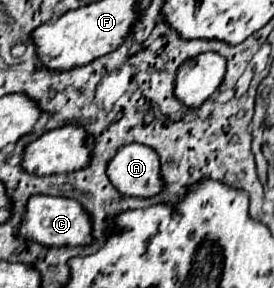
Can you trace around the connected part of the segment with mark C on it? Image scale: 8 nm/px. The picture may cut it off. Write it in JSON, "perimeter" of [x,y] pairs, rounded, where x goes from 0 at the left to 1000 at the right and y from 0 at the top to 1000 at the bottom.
{"perimeter":[[[117,681],[95,715],[88,771],[73,785],[73,819],[109,826],[153,854],[321,854],[343,840],[328,743],[299,729],[299,708],[270,688],[204,681]]]}

